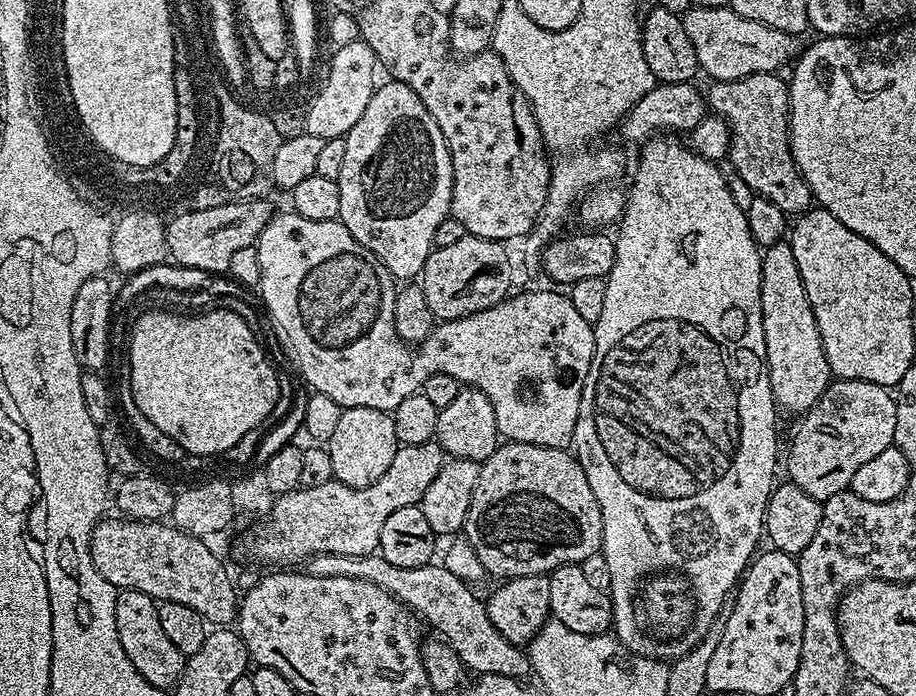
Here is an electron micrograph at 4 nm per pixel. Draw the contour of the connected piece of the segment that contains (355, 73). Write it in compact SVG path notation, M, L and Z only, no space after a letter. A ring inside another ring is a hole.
M362 38L350 42L346 46L336 48L333 51L332 61L328 64L328 77L324 80L324 85L320 88L320 93L313 98L308 104L308 113L303 113L303 131L314 134L314 138L322 138L324 141L330 138L345 137L348 131L354 126L354 122L358 122L358 118L362 118L362 114L366 110L366 105L370 103L370 98L374 95L378 87L378 79L376 80L376 68L378 72L378 61L374 50L370 50L368 43Z

